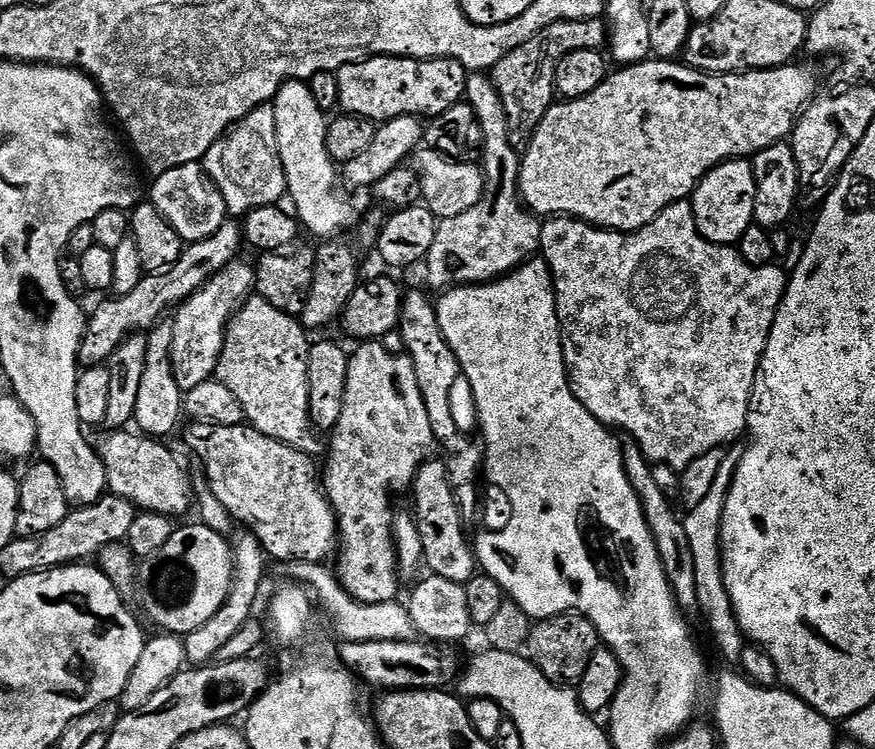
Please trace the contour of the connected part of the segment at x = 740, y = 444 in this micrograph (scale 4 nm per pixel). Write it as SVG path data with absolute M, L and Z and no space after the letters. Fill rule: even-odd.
M739 440L727 449L724 462L716 474L710 493L698 506L687 511L683 519L686 526L686 536L690 541L691 553L694 555L694 574L698 589L699 611L703 611L714 642L721 656L730 666L739 665L746 637L737 622L736 612L732 609L732 599L726 590L724 575L721 568L720 536L721 520L725 508L725 499L735 480L736 470L745 456L747 443ZM688 515L688 516L687 516Z

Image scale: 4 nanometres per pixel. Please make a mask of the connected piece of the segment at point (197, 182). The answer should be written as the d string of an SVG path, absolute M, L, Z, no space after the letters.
M187 164L166 170L155 177L154 183L156 185L152 188L151 203L163 214L166 222L170 222L170 226L178 230L185 242L210 238L210 234L214 234L226 223L228 207L225 206L220 191L216 189L216 184L200 164Z

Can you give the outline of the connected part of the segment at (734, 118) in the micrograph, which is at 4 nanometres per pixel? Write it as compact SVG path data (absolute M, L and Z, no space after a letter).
M649 58L640 64L629 64L616 71L581 100L553 103L546 118L542 118L534 138L528 147L523 149L520 162L520 198L529 212L541 218L575 216L577 220L585 220L586 223L595 224L598 228L607 228L609 232L637 232L642 226L654 222L654 218L658 218L658 214L662 214L662 210L666 210L671 204L688 200L696 191L700 179L717 164L723 164L724 161L733 158L751 158L757 152L766 150L766 146L787 141L797 120L800 119L801 112L807 108L818 91L815 74L810 69L803 68L800 62L783 64L777 68L758 68L751 72L713 74L700 72L697 68L690 68L676 60Z

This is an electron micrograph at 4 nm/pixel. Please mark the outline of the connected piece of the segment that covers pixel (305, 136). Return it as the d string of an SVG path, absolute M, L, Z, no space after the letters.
M288 80L280 85L276 99L271 101L274 110L274 126L278 130L278 154L282 158L282 170L286 174L288 183L287 199L292 199L291 207L298 217L301 225L308 228L320 238L336 238L344 232L352 223L355 225L356 212L340 197L340 192L336 189L338 184L338 168L330 158L326 150L326 130L328 129L329 117L326 112L319 108L315 102L314 94L311 93L309 85L302 80Z

